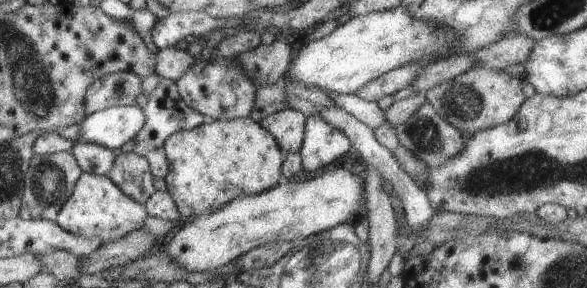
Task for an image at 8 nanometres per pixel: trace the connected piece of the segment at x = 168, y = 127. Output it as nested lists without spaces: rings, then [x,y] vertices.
[[[160,76],[158,86],[144,97],[142,112],[146,116],[144,126],[128,142],[120,147],[122,153],[133,152],[144,156],[150,167],[150,174],[156,178],[164,178],[168,170],[163,144],[166,138],[179,130],[188,130],[204,123],[212,122],[213,118],[204,116],[196,110],[188,108],[180,98],[176,83],[173,78]]]

